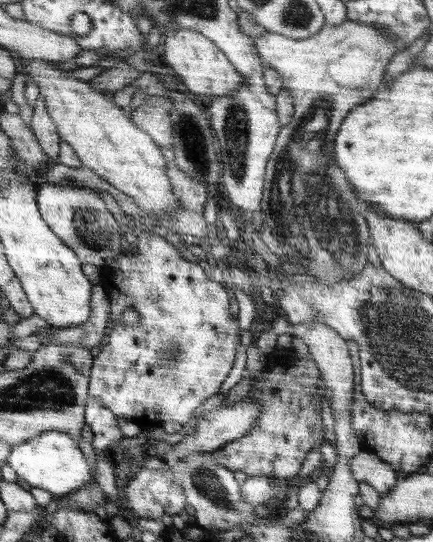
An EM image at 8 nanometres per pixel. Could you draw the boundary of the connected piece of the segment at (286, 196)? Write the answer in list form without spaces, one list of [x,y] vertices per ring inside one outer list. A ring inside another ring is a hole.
[[[346,19],[339,25],[325,26],[320,33],[302,40],[266,31],[253,37],[253,47],[264,70],[271,66],[278,73],[281,85],[292,97],[294,112],[290,123],[278,133],[277,145],[266,167],[264,197],[261,211],[265,225],[284,250],[284,256],[313,276],[313,282],[325,286],[337,281],[352,280],[368,266],[369,225],[365,221],[364,202],[348,184],[344,172],[334,160],[334,142],[338,130],[356,104],[372,98],[383,84],[384,70],[399,50],[399,40],[384,29]]]

